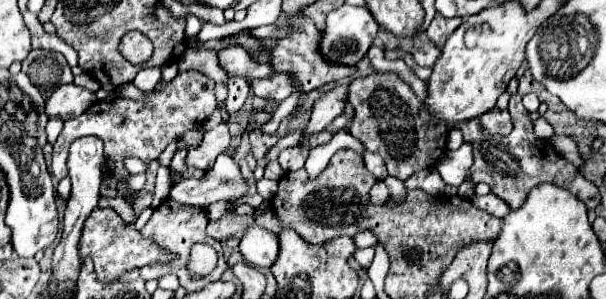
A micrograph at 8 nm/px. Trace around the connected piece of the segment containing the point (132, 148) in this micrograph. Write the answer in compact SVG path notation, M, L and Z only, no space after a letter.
M199 71L179 73L171 83L161 87L159 93L149 93L145 101L131 101L123 97L111 97L107 103L91 105L83 115L65 121L61 135L53 145L51 171L57 179L67 173L67 153L69 145L85 135L95 135L105 143L105 167L119 179L125 179L129 173L123 169L125 157L137 157L145 162L156 160L169 143L177 141L183 133L203 121L215 111L215 81L205 77Z

